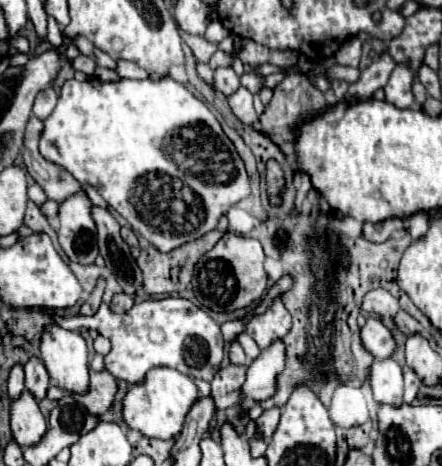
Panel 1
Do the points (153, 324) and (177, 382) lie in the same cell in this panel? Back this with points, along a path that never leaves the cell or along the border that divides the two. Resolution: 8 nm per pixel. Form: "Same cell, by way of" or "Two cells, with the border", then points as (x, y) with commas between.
Two cells, with the border (129, 386), (146, 382), (146, 374), (155, 367), (177, 369), (179, 373), (188, 375), (192, 380), (195, 380)

